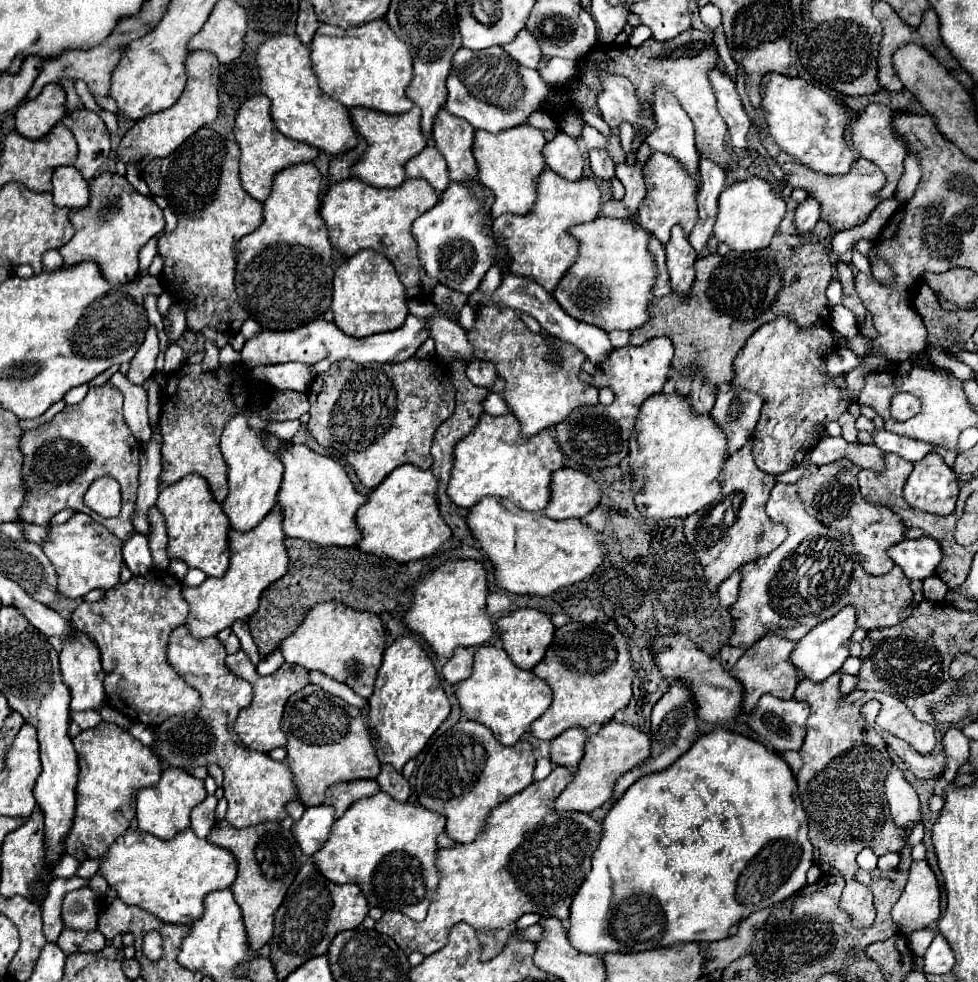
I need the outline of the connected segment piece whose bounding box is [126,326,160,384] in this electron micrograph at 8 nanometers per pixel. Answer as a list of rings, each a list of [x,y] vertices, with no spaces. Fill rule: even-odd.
[[[148,328],[148,332],[146,332],[146,338],[144,338],[144,342],[142,342],[142,346],[138,348],[138,352],[136,352],[136,356],[132,358],[132,362],[130,362],[130,370],[128,370],[128,380],[132,382],[132,384],[144,384],[150,376],[152,376],[152,372],[154,372],[154,368],[156,368],[156,356],[158,356],[158,336],[156,336],[156,328]]]

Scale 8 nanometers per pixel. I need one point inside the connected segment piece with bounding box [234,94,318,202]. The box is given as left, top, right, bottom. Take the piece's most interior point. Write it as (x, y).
(265, 151)

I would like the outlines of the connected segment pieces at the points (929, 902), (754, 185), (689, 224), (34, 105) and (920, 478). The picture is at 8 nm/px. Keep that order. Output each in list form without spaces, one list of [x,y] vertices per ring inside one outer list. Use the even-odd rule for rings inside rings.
[[[926,860],[912,862],[906,888],[892,916],[904,934],[928,928],[940,918],[940,886]]]
[[[750,176],[742,182],[734,182],[732,186],[724,188],[718,196],[718,216],[712,228],[712,236],[718,242],[724,242],[730,246],[730,250],[736,252],[748,252],[748,250],[760,250],[766,248],[772,240],[772,236],[778,232],[778,224],[784,218],[786,204],[780,194],[772,190],[772,186],[756,176]]]
[[[654,152],[648,164],[644,166],[644,182],[646,182],[646,196],[642,200],[642,206],[638,210],[638,224],[654,234],[662,244],[670,238],[670,228],[674,224],[680,224],[686,234],[694,228],[698,220],[698,208],[696,208],[696,190],[698,184],[692,176],[672,160],[672,156],[664,156],[660,152]]]
[[[60,84],[44,86],[36,100],[28,100],[16,110],[16,130],[32,140],[46,136],[66,114],[66,92]]]
[[[938,454],[914,464],[904,486],[904,500],[930,514],[952,514],[958,500],[958,478]]]

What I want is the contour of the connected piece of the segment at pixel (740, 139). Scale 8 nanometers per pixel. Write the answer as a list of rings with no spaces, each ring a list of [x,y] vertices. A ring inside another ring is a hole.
[[[712,68],[708,72],[708,80],[712,84],[712,90],[718,100],[718,110],[728,124],[728,134],[734,148],[744,148],[744,138],[750,128],[750,120],[746,116],[746,110],[740,102],[740,96],[736,92],[736,84],[718,68]]]

